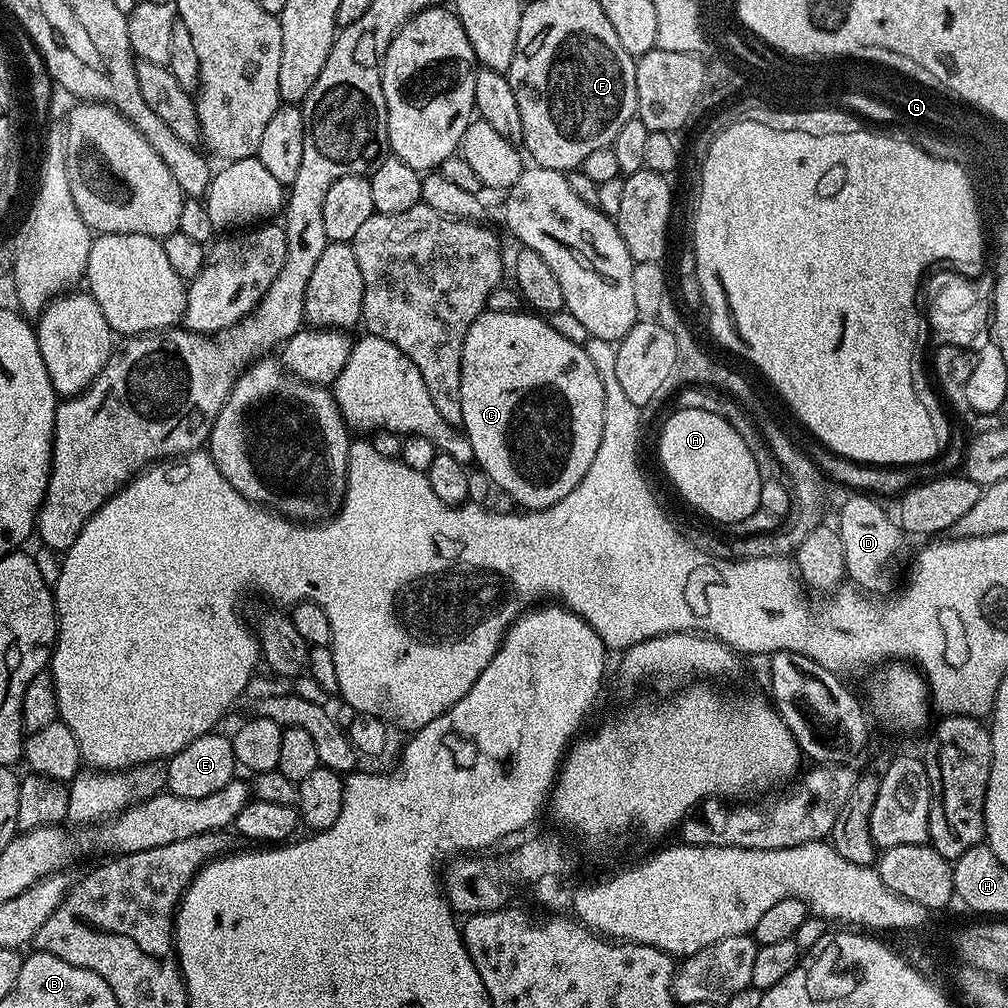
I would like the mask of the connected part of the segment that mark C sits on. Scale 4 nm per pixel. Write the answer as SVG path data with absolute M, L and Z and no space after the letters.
M528 310L518 312L490 312L483 311L480 317L472 323L470 330L464 335L462 346L462 432L468 437L470 446L474 450L474 461L480 468L509 496L517 500L524 510L539 510L549 508L554 502L566 498L570 490L582 482L586 470L590 470L590 462L594 462L594 454L598 454L598 446L602 442L602 426L604 425L604 387L602 378L598 378L598 370L586 358L586 350L579 343L575 344L568 336L563 336L552 324L547 324L547 319L533 314Z

